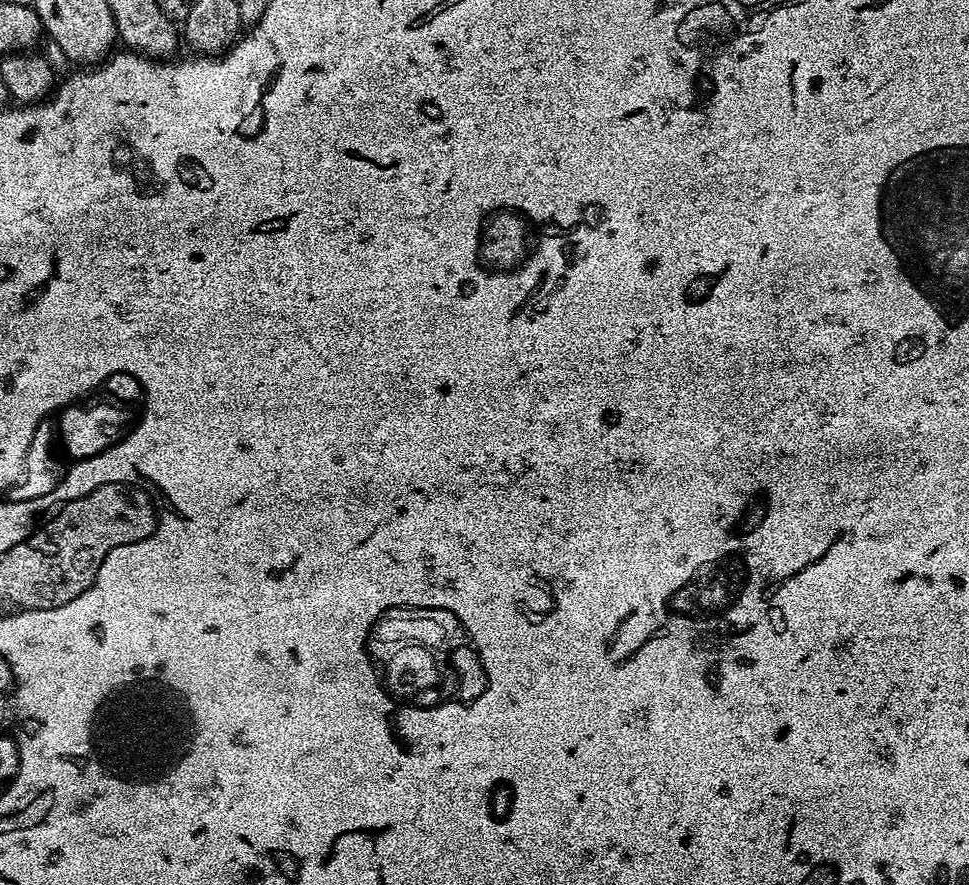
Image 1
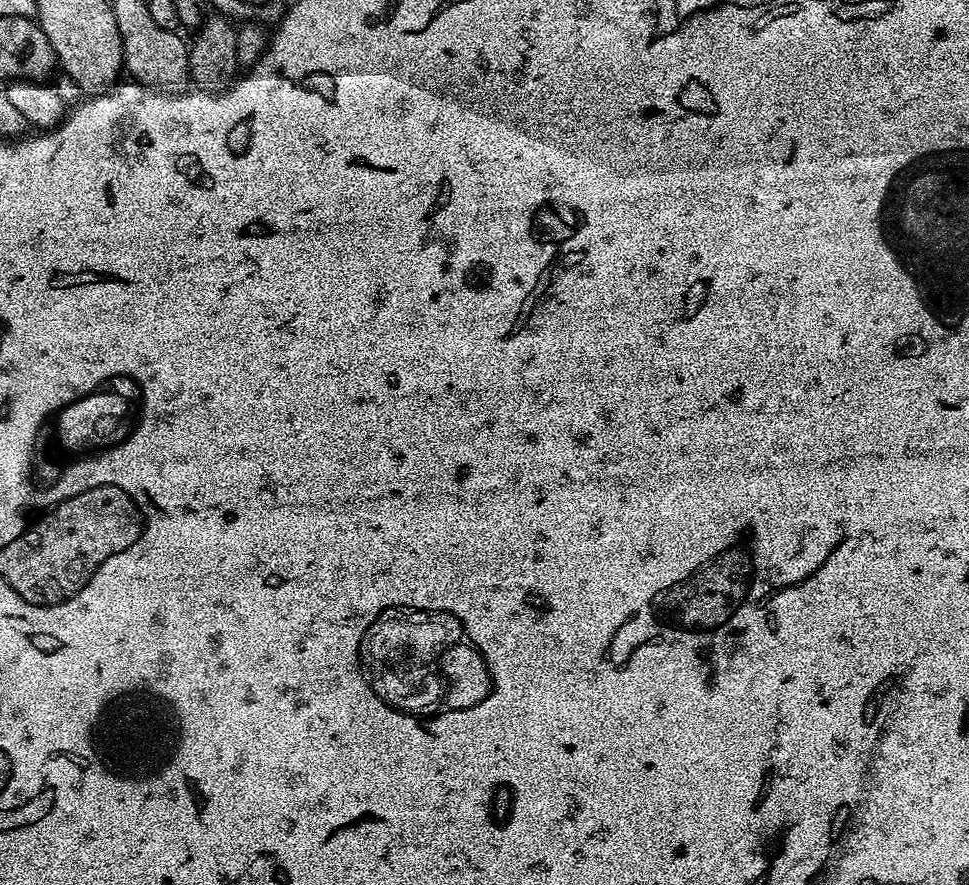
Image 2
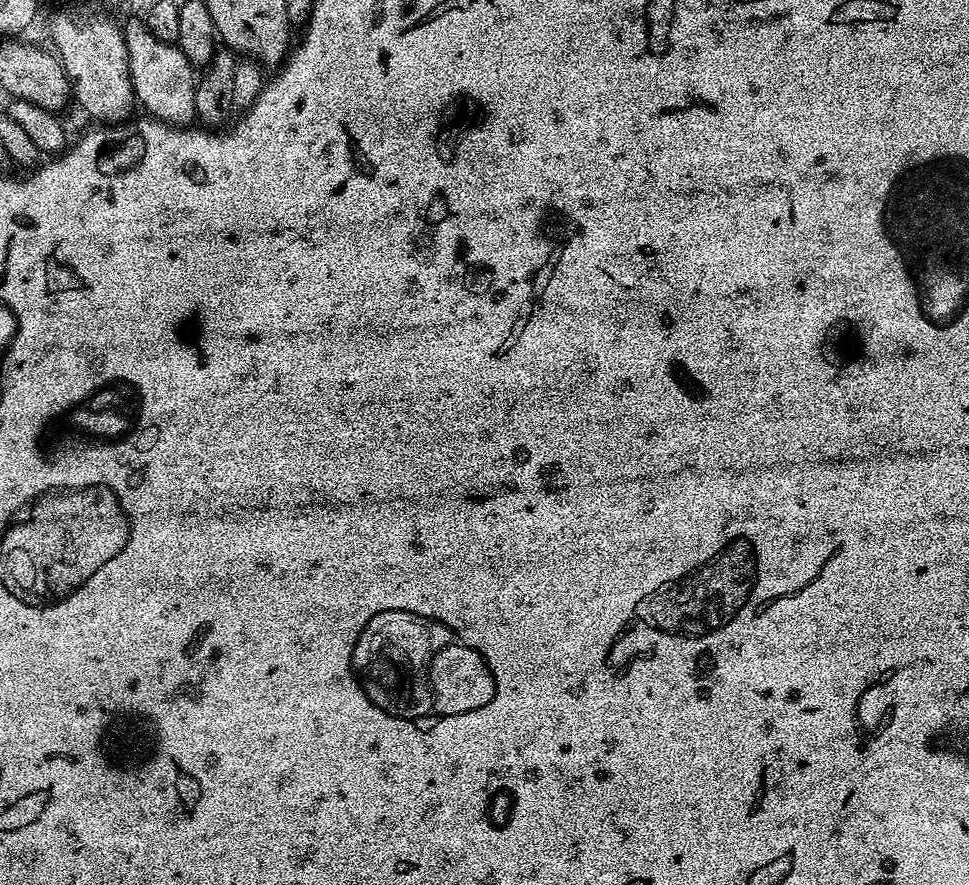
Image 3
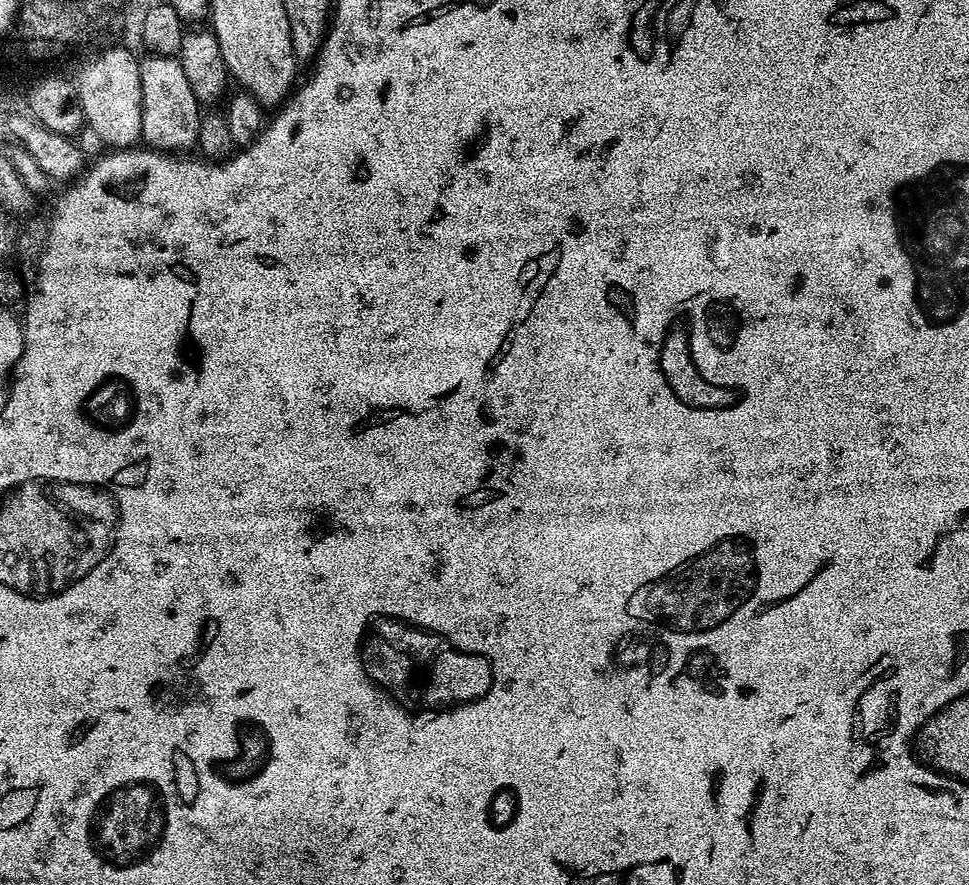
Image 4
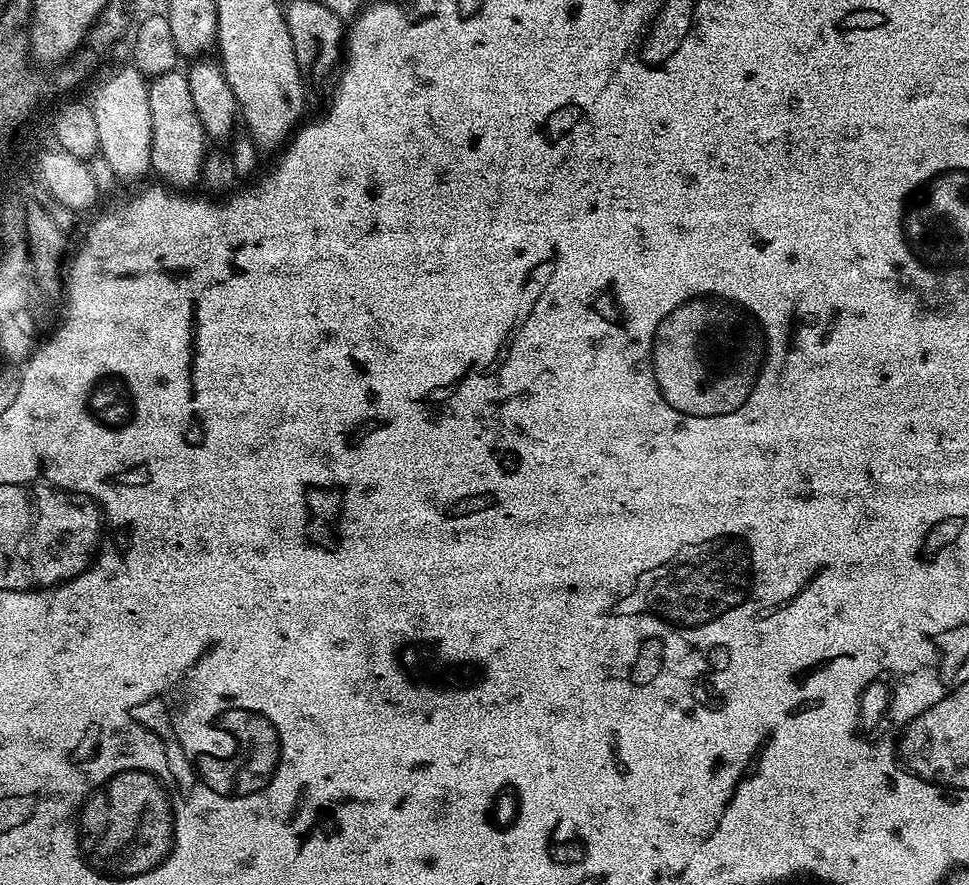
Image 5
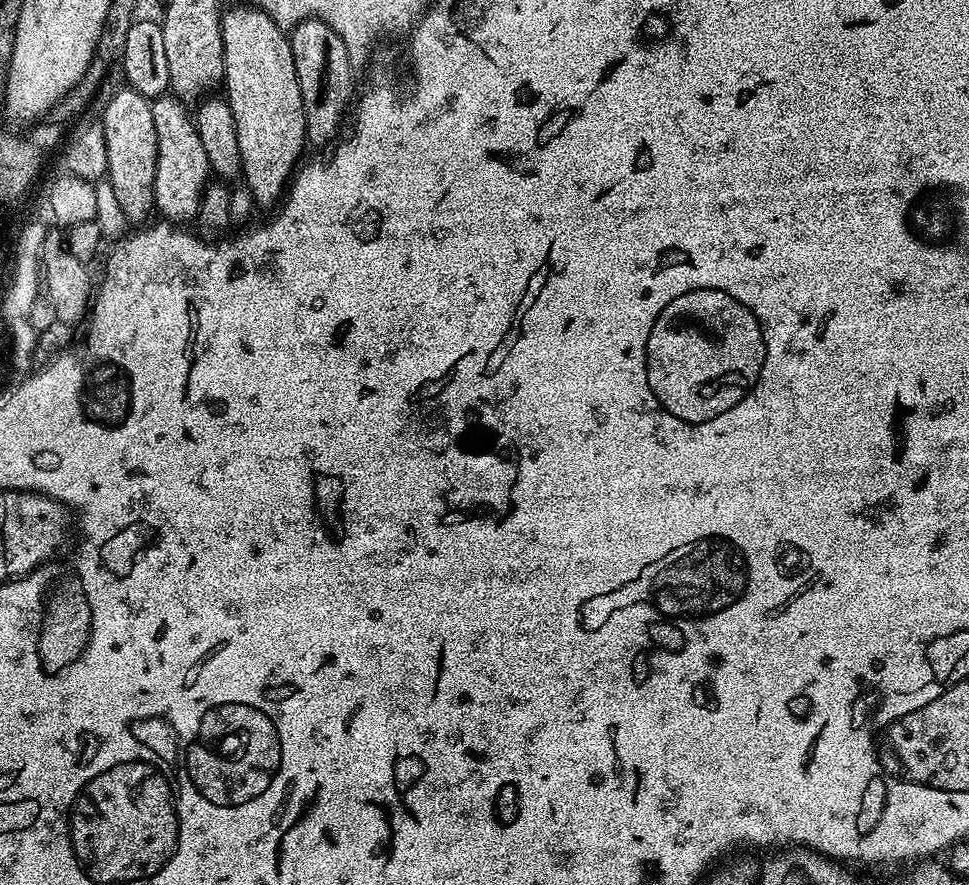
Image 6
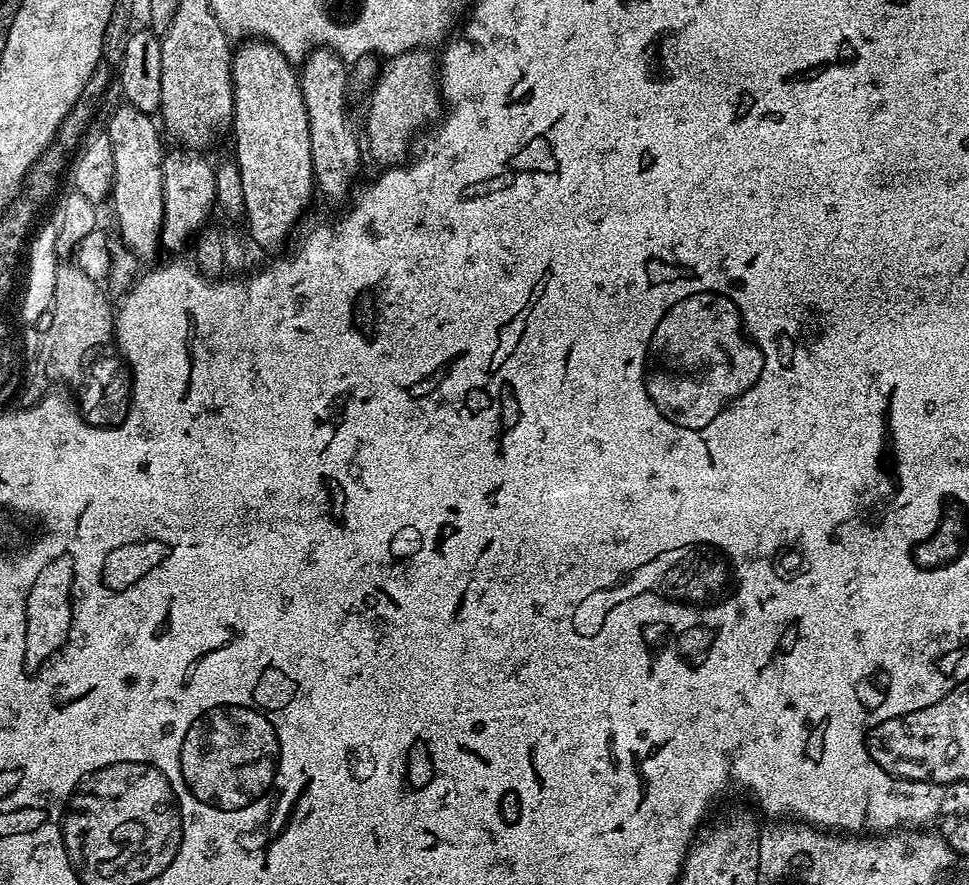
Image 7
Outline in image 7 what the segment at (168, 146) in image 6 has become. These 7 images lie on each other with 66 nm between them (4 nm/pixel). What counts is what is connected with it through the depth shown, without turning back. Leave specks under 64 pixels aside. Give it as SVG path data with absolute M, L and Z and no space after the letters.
M176 150L180 152L172 152L169 151L167 155L165 155L164 158L164 165L162 166L162 202L164 203L164 222L162 224L162 230L160 231L160 242L161 245L165 249L169 248L169 253L172 254L180 254L183 252L180 252L183 250L184 247L191 245L193 243L194 237L199 233L200 229L205 227L209 223L208 215L211 214L211 212L214 212L214 209L216 208L216 170L215 167L210 163L207 164L206 161L203 160L201 153L196 150Z

